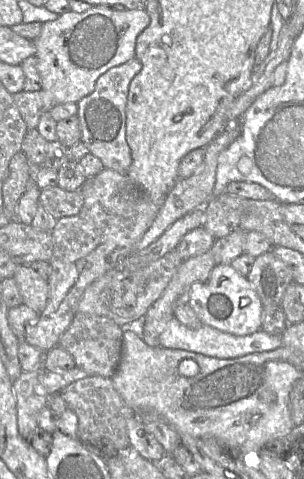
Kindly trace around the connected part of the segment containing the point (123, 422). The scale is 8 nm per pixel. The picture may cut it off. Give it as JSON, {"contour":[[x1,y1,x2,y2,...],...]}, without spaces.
{"contour":[[90,375,69,384,60,394,68,408,78,417,77,435,80,442,92,453,106,459,117,455,118,451,128,451,132,448,128,422,135,417,135,411,115,390,111,377]]}

